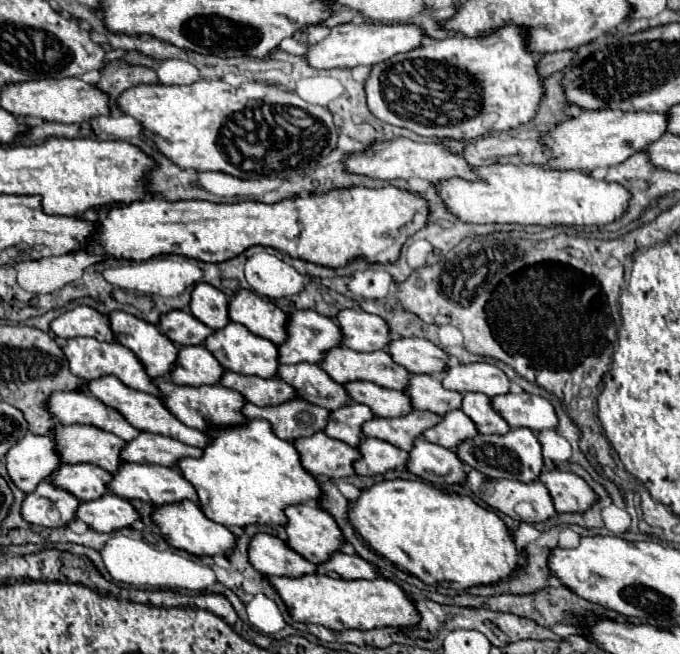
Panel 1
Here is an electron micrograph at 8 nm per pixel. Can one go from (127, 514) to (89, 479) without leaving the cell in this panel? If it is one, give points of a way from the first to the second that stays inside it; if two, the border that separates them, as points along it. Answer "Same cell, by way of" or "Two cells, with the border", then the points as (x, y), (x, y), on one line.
Two cells, with the border (81, 502), (97, 500), (98, 498), (102, 498), (102, 496), (104, 496), (104, 494), (106, 494), (106, 492), (109, 491)

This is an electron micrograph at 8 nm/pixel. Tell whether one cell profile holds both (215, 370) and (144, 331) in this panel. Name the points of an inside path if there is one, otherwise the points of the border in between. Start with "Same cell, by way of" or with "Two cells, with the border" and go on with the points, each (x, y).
Two cells, with the border (170, 378), (172, 372), (176, 369), (176, 364), (178, 363), (178, 354), (180, 353), (181, 347)

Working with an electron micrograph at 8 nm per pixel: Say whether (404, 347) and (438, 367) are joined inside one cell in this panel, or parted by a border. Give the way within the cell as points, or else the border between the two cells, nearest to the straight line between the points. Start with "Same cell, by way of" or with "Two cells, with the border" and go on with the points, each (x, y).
Same cell, by way of (409, 356), (434, 364)

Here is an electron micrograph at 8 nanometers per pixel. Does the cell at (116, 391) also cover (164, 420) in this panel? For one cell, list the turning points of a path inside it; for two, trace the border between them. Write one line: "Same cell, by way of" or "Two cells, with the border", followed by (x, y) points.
Same cell, by way of (134, 402), (154, 426)

